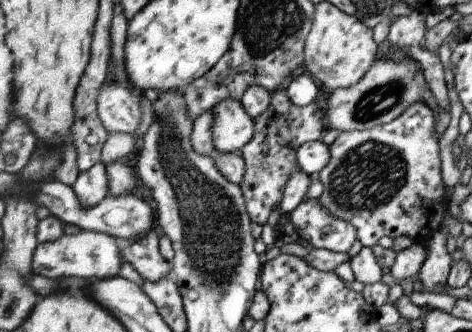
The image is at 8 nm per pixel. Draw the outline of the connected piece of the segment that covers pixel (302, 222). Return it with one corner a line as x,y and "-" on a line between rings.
305,198
300,200
297,207
288,214
288,221
300,240
305,240
307,243
318,250
327,250
330,252
346,253
351,247
351,243
356,239
356,229
352,227
348,221
331,215
326,207
319,203
318,199

